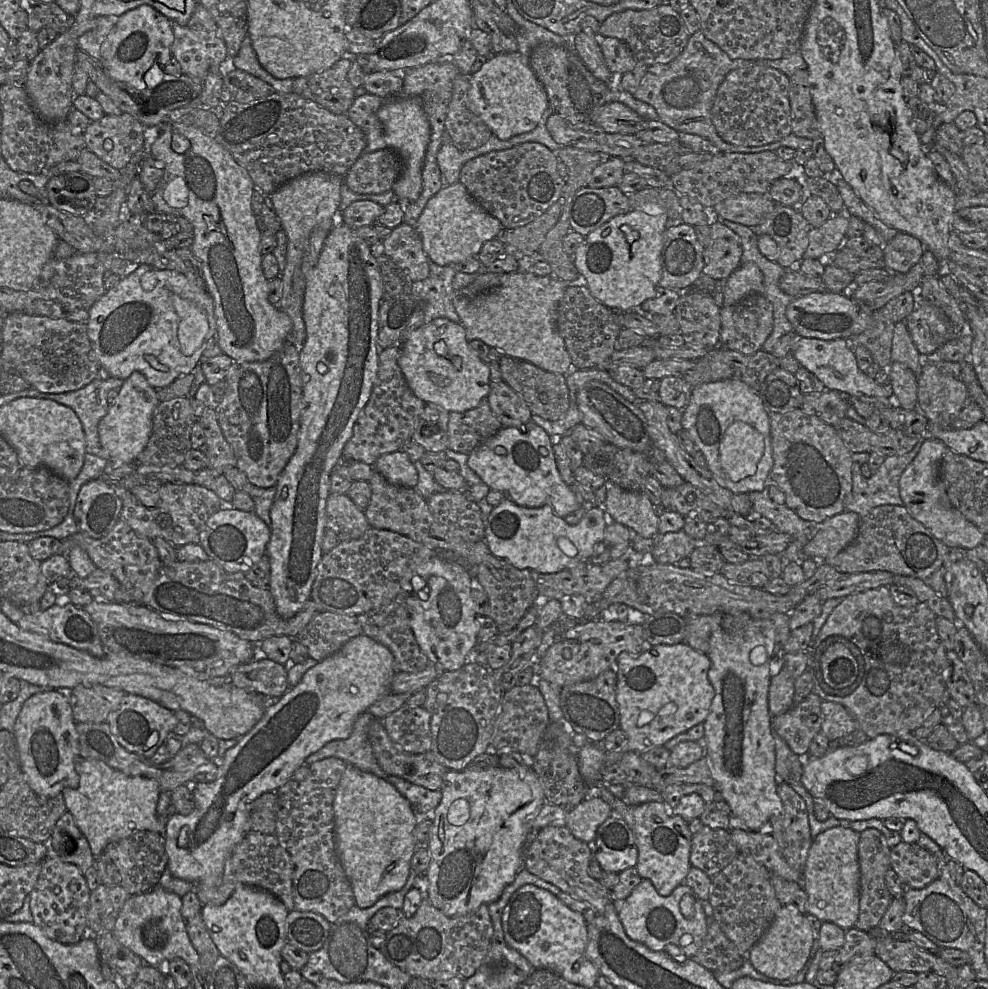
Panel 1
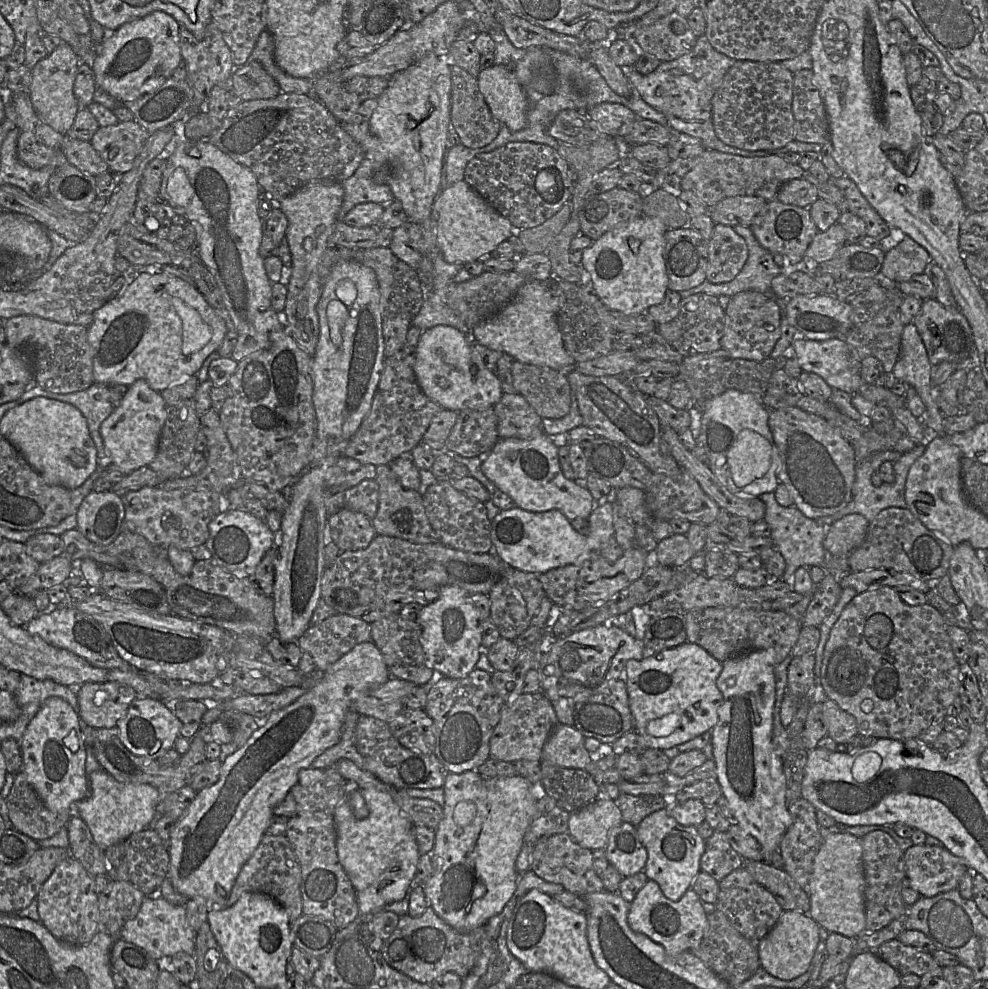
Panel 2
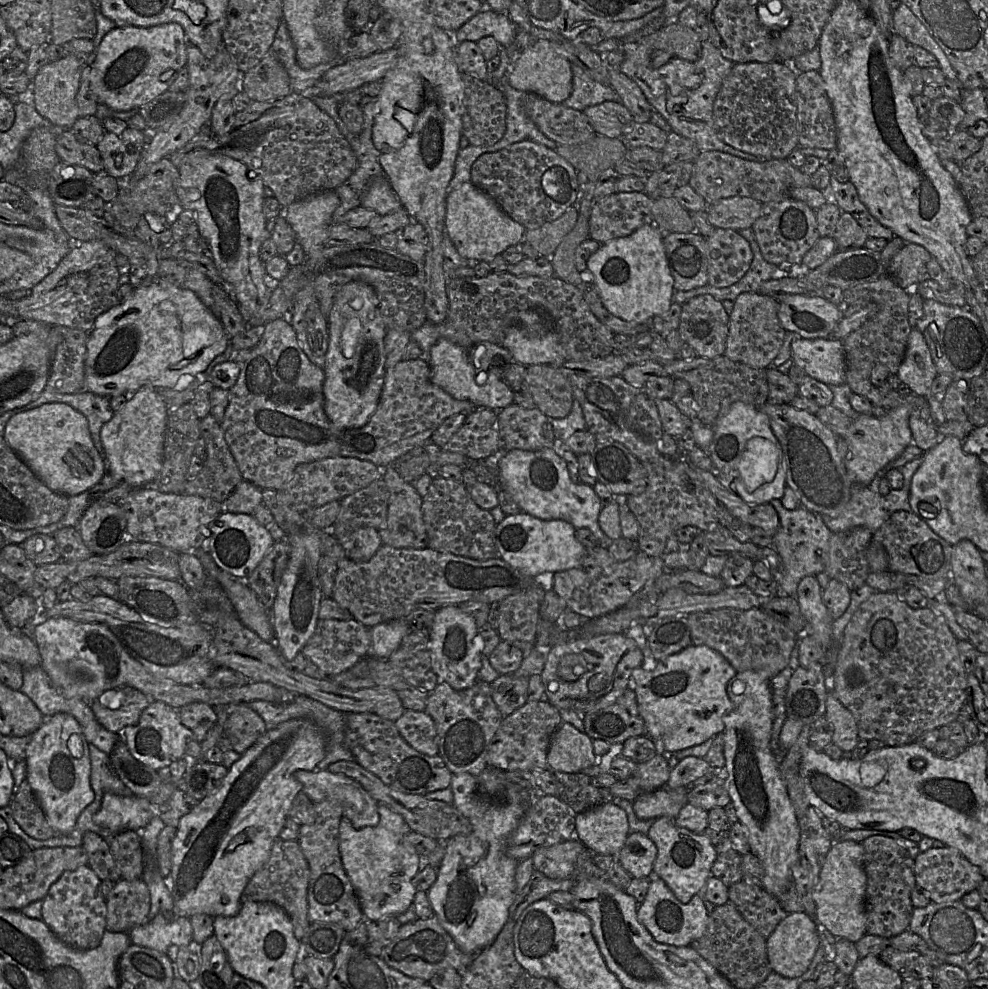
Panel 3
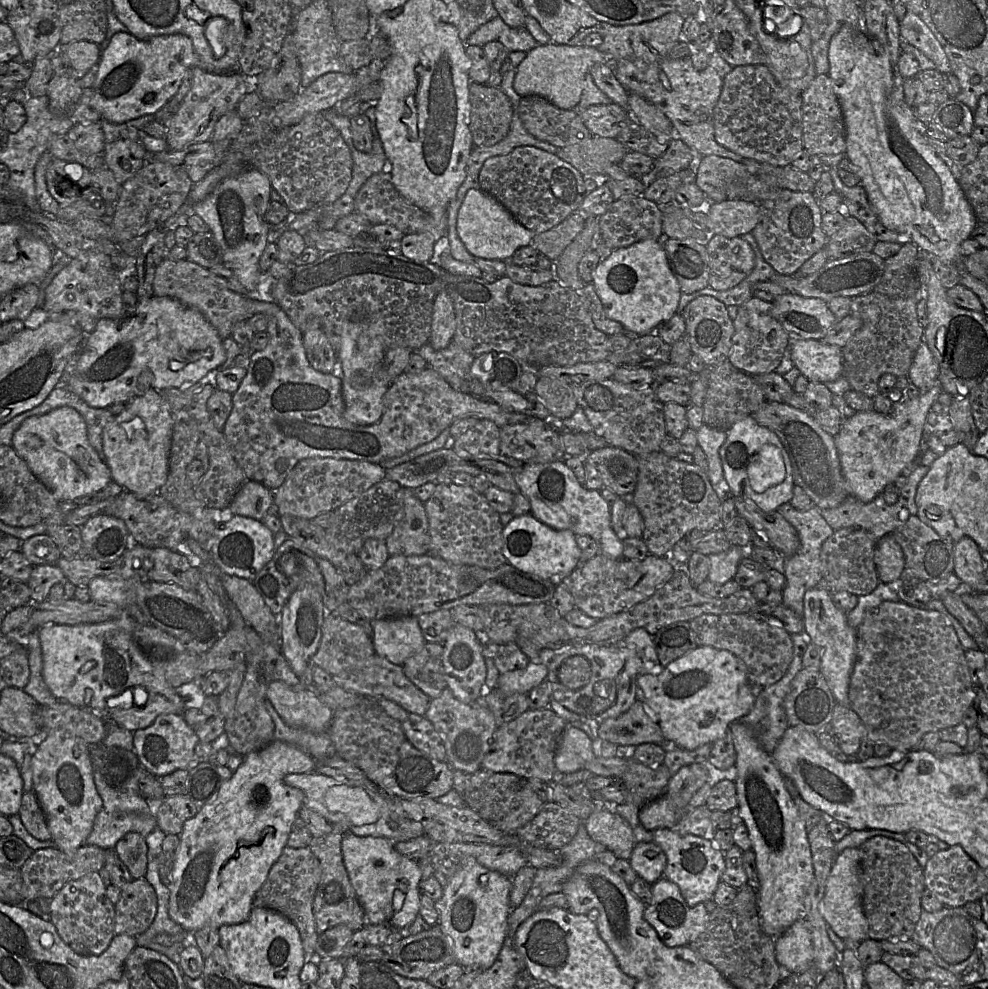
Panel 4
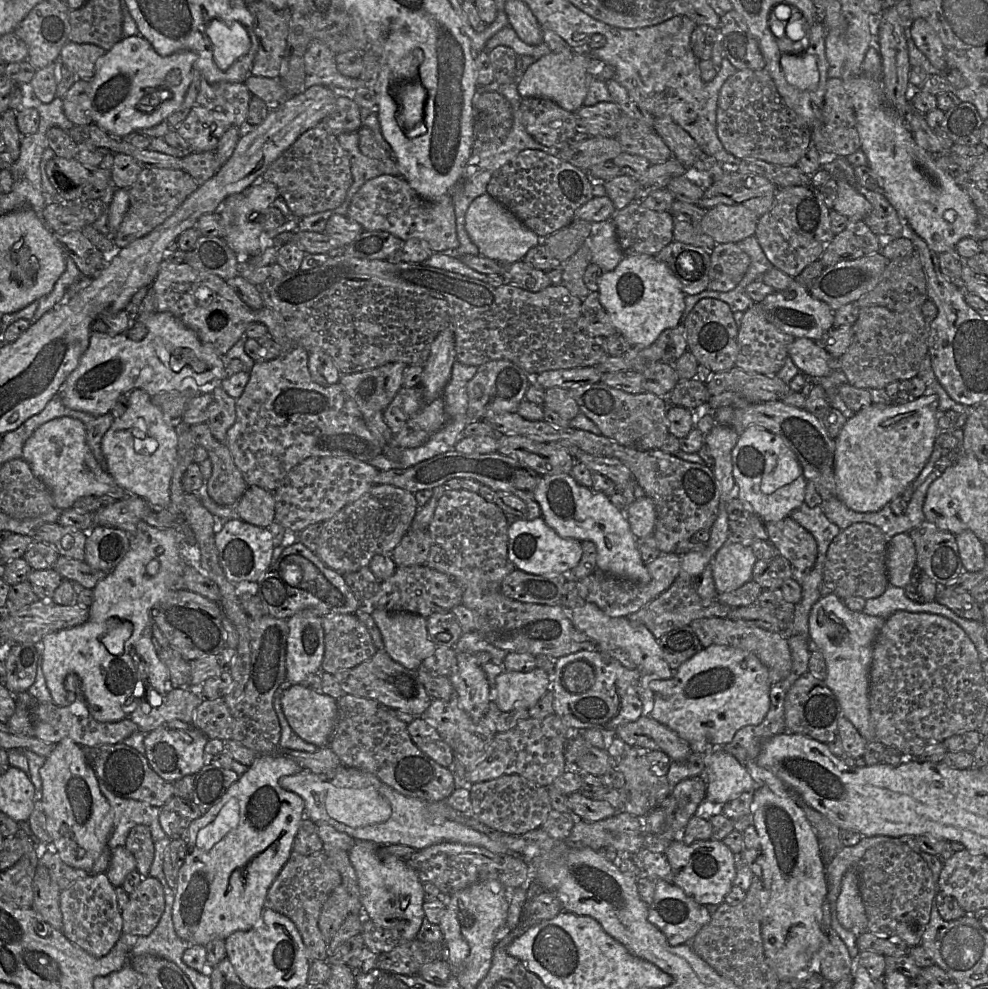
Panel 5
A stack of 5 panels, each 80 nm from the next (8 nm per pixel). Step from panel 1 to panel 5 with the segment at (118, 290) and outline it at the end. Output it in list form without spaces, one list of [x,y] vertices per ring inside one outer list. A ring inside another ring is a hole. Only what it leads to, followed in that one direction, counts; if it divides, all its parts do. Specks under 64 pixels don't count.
[[[141,312],[132,321],[130,328],[117,335],[103,330],[93,330],[89,346],[75,370],[66,378],[60,391],[63,404],[72,410],[94,416],[109,413],[120,397],[129,399],[131,391],[139,389],[150,397],[164,391],[190,389],[194,385],[211,387],[219,384],[230,373],[226,358],[210,344],[202,342],[197,334],[169,312]]]

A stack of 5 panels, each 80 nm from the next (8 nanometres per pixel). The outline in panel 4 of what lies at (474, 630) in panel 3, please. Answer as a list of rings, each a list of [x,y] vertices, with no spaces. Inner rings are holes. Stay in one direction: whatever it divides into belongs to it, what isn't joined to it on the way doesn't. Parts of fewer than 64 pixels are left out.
[[[457,623],[448,632],[442,646],[442,663],[448,687],[455,697],[463,703],[479,700],[486,692],[487,670],[482,654],[482,645],[478,642],[475,632]]]

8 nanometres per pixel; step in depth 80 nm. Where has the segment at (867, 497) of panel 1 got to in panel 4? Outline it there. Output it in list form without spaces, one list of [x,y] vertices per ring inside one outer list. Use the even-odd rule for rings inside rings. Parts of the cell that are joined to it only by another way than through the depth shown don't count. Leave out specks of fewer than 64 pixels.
[[[919,465],[908,475],[907,483],[901,490],[901,494],[895,504],[889,505],[886,503],[881,494],[867,503],[860,501],[853,495],[848,495],[845,501],[839,506],[820,510],[820,513],[834,531],[848,527],[859,527],[868,531],[877,540],[887,535],[892,535],[892,533],[902,526],[910,516],[917,515],[915,496],[919,482],[926,475],[928,470],[928,466]]]

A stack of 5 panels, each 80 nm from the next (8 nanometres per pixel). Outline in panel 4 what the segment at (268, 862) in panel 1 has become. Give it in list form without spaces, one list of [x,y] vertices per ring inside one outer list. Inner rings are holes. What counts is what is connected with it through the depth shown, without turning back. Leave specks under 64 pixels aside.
[[[285,846],[278,860],[271,867],[266,881],[253,899],[253,907],[277,911],[295,924],[301,937],[303,950],[310,961],[318,961],[314,956],[318,933],[313,915],[313,900],[320,878],[320,862],[309,847]]]

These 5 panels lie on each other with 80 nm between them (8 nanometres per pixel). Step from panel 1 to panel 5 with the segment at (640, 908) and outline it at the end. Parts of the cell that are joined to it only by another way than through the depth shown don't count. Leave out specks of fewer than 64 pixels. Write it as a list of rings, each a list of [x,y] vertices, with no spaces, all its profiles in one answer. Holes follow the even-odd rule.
[[[660,879],[651,881],[654,884],[654,899],[648,907],[648,921],[664,934],[670,946],[687,944],[709,923],[711,914],[705,905],[687,897],[683,890],[673,883]]]

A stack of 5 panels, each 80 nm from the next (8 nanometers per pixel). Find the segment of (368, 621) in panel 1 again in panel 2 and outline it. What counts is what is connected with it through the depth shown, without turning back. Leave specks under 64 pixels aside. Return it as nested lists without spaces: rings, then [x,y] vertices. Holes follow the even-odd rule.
[[[395,613],[370,623],[370,635],[371,641],[381,651],[391,676],[420,686],[430,685],[434,669],[423,651],[420,642],[421,627],[416,621],[407,620]]]

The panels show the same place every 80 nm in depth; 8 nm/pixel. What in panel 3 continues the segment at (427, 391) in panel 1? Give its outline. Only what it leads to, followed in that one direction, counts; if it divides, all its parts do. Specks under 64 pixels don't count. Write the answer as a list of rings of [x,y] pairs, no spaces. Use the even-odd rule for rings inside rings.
[[[439,339],[430,349],[428,364],[433,384],[458,400],[467,400],[476,407],[499,411],[514,403],[511,388],[495,374],[475,368],[470,360],[468,348],[464,348],[447,339]]]

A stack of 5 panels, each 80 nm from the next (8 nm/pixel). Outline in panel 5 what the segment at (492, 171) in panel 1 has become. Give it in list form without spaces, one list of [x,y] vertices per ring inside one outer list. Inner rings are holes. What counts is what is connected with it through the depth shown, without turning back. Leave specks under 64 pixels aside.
[[[533,149],[521,151],[513,160],[496,170],[487,185],[487,193],[540,238],[571,223],[575,212],[594,197],[593,180],[588,171],[560,157]]]

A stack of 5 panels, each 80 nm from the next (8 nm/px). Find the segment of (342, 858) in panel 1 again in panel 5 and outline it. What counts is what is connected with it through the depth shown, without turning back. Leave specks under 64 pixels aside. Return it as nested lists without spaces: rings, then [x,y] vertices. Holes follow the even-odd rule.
[[[356,840],[348,852],[349,860],[356,872],[360,902],[363,915],[383,928],[389,929],[400,941],[416,939],[425,918],[423,904],[425,892],[417,873],[406,861],[394,856],[379,858],[380,846],[366,841]]]

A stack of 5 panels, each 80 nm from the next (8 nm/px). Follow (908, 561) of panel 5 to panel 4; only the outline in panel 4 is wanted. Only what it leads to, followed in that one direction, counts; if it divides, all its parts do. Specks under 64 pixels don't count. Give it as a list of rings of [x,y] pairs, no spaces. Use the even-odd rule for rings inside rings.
[[[893,535],[877,540],[874,563],[880,582],[895,584],[905,569],[905,557]]]

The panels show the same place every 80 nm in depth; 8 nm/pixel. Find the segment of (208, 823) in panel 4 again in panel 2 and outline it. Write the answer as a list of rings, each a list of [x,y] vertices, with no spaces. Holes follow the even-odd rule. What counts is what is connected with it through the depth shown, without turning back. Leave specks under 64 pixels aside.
[[[372,641],[359,643],[320,674],[320,678],[305,694],[263,720],[248,741],[225,760],[219,781],[198,791],[187,812],[176,821],[168,848],[170,864],[167,874],[174,889],[188,899],[204,898],[207,911],[226,907],[242,866],[252,856],[271,825],[274,808],[298,784],[298,772],[310,768],[319,755],[339,742],[346,715],[353,710],[353,702],[372,688],[387,682],[390,677],[389,667],[378,647]]]

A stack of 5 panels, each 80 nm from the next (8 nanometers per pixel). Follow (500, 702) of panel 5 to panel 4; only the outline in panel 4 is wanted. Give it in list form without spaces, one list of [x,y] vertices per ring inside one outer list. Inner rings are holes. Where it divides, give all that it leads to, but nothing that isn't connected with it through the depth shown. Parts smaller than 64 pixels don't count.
[[[533,663],[524,668],[500,675],[498,689],[506,695],[529,694],[529,692],[547,679],[545,663]]]

